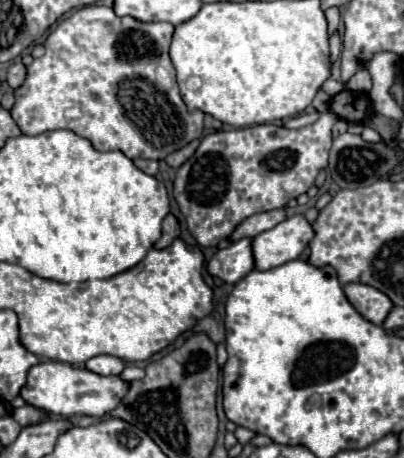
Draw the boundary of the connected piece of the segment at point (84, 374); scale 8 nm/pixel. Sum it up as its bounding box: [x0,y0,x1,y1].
[21,359,129,417]

